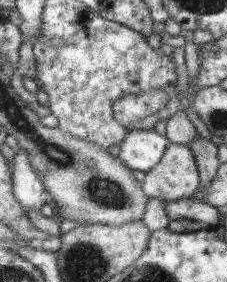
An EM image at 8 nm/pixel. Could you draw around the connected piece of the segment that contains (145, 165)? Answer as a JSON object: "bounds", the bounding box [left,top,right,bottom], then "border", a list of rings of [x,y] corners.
{"bounds":[120,127,170,173],"border":[[[135,127],[120,144],[120,158],[132,170],[149,173],[162,161],[170,139],[154,129]]]}

